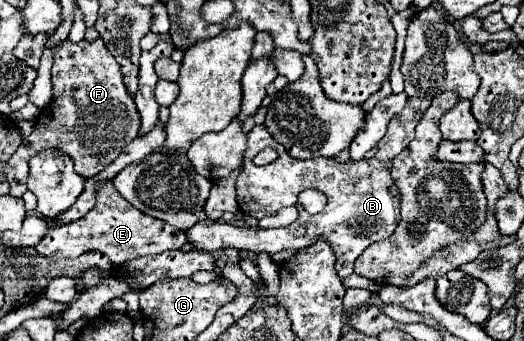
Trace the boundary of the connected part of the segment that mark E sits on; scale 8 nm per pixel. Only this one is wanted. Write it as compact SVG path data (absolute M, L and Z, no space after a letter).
M113 182L101 184L97 192L97 204L93 210L89 210L87 216L83 216L77 222L51 228L45 238L37 244L37 254L49 258L49 260L61 260L61 258L77 258L83 252L99 250L111 258L113 264L125 264L129 260L135 260L139 256L155 256L165 250L179 250L185 244L187 236L183 230L177 230L169 226L167 222L161 222L157 218L149 218L147 214L141 214L135 206L125 202L121 194L115 190Z

